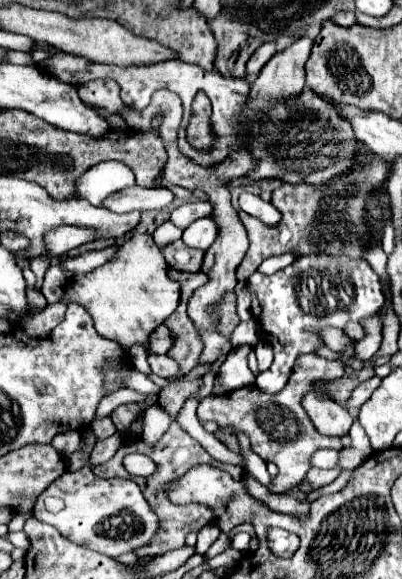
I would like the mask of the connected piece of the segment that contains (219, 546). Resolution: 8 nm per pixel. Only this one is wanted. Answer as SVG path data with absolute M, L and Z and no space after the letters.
M221 533L221 535L217 537L217 541L215 541L215 543L209 547L209 551L207 551L205 555L211 559L211 557L215 557L215 555L223 553L223 551L227 549L227 545L229 545L229 543L227 543L227 535L225 535L225 533Z

